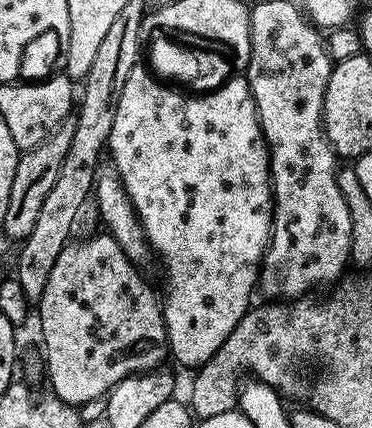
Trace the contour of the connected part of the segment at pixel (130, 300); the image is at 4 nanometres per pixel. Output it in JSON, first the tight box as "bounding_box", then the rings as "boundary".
{"bounding_box":[37,234,169,406],"boundary":[[[108,234],[91,236],[88,240],[77,240],[69,242],[61,250],[61,254],[57,254],[57,262],[53,265],[53,274],[49,274],[49,282],[45,282],[45,294],[37,301],[37,308],[39,308],[39,328],[43,331],[43,348],[47,351],[45,376],[47,372],[47,380],[51,383],[50,391],[67,404],[84,406],[83,404],[91,404],[94,400],[102,401],[111,389],[117,386],[117,382],[135,376],[138,372],[150,372],[160,367],[164,363],[163,359],[165,361],[168,359],[169,349],[167,347],[167,327],[163,321],[160,297],[157,298],[151,293],[150,286],[143,281],[142,274],[138,272],[140,269],[137,264],[126,256],[125,250]]]}

